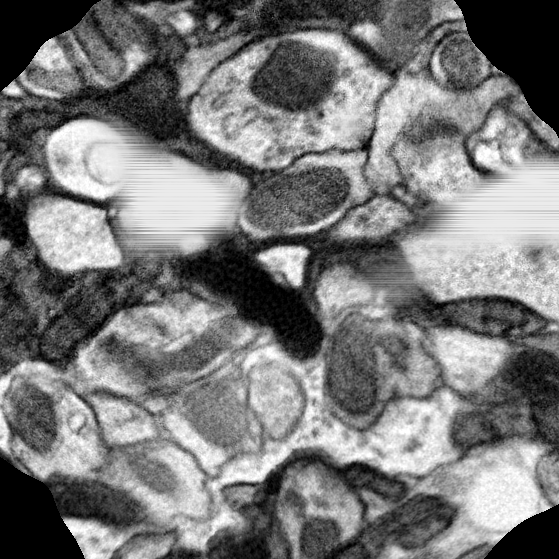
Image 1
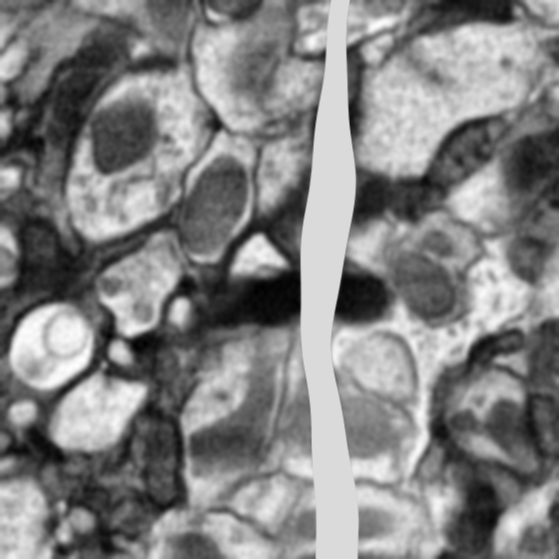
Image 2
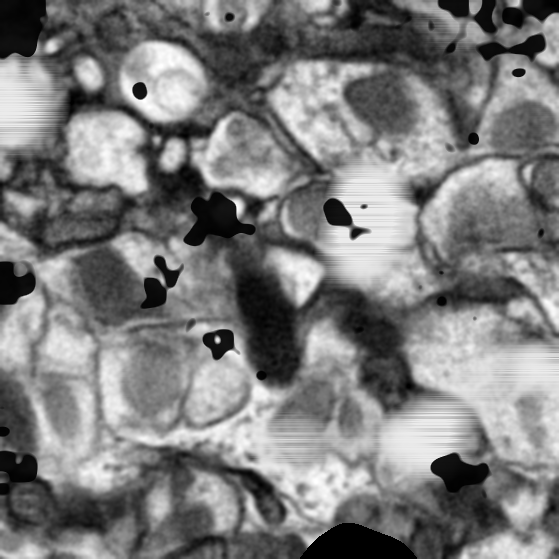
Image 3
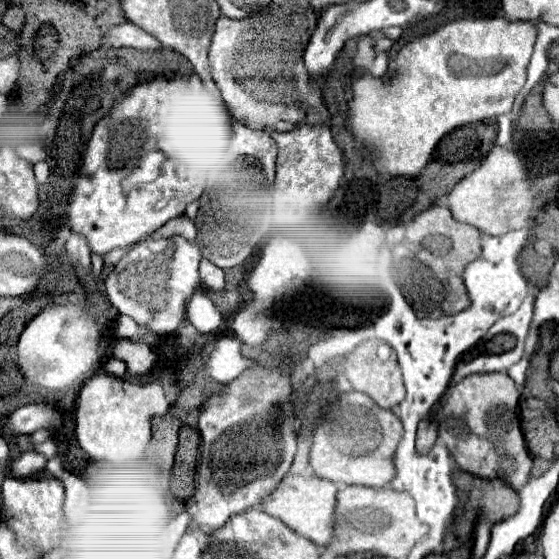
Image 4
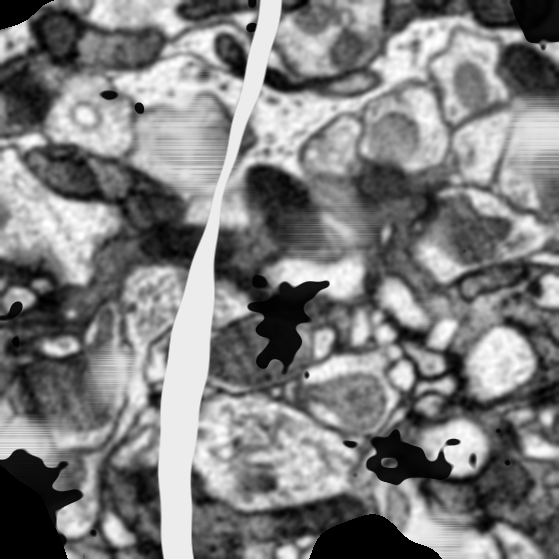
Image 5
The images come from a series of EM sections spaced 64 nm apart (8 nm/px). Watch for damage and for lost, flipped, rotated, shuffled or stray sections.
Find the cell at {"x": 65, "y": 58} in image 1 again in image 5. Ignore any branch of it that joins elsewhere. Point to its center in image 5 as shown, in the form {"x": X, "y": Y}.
{"x": 474, "y": 551}

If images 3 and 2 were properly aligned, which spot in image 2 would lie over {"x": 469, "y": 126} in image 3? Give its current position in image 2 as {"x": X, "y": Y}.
{"x": 158, "y": 59}

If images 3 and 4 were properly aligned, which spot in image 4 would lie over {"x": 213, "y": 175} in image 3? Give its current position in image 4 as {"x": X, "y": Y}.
{"x": 162, "y": 319}

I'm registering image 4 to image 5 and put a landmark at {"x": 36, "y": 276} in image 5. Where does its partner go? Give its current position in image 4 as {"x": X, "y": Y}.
{"x": 390, "y": 69}

